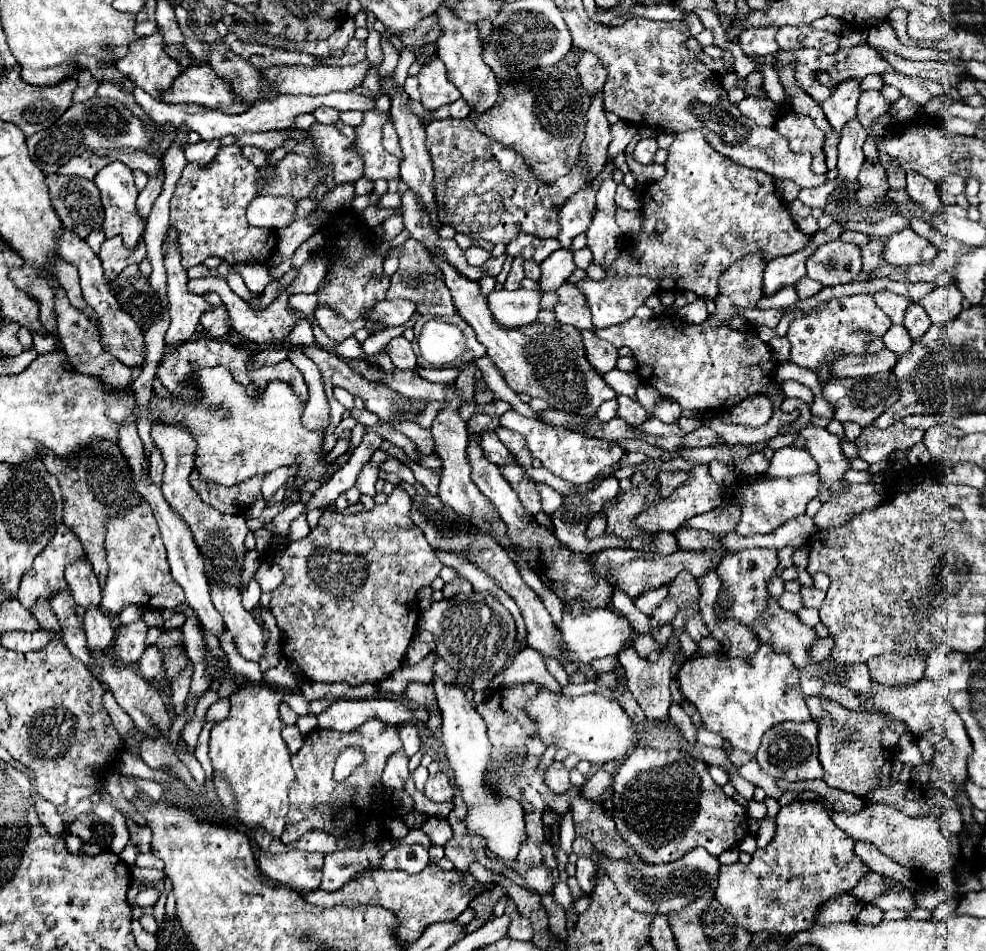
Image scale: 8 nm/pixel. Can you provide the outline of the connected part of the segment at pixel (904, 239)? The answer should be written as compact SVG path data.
M912 228L888 236L886 240L886 260L894 266L914 266L928 264L936 256L936 248L930 240L918 236Z

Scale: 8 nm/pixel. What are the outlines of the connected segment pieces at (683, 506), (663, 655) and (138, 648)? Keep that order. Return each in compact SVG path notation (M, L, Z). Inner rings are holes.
M698 464L690 472L692 472L692 480L684 482L678 490L674 490L670 500L666 500L664 504L660 504L656 508L648 508L648 512L642 512L636 518L636 524L640 528L644 528L644 530L651 533L660 531L674 533L691 517L712 511L721 505L722 494L718 494L718 486L714 486L712 478L708 476L708 466L706 464Z
M684 604L684 606L678 610L676 618L670 622L674 634L672 634L672 638L666 642L666 646L662 648L658 662L650 664L648 660L640 660L640 656L636 656L634 648L626 648L626 650L620 652L620 656L618 656L618 662L620 662L622 668L626 670L628 690L634 694L636 702L642 706L642 710L644 710L644 714L646 714L648 720L668 720L668 708L670 708L670 702L672 702L672 698L670 698L670 680L672 680L670 668L672 668L672 664L674 664L674 658L682 652L682 646L680 646L680 640L678 640L678 638L680 638L682 632L686 632L686 622L688 622L688 618L690 618L692 614L694 614L694 608L692 608L690 604Z
M142 618L132 622L132 624L122 626L120 634L116 638L116 646L114 646L116 658L120 662L126 662L126 664L138 662L140 656L144 654L144 650L148 648L146 634L148 634L148 624Z

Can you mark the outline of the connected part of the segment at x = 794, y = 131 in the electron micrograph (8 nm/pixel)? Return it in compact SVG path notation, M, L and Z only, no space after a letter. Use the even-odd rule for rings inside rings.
M786 112L782 114L774 128L784 134L790 142L792 152L810 152L812 154L812 172L814 174L826 174L826 162L824 162L824 132L820 132L808 116L800 116L796 112Z

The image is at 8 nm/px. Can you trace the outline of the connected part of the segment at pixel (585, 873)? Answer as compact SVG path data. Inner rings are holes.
M586 856L578 858L578 862L576 862L576 880L578 880L584 894L588 894L592 890L594 872L596 872L596 864L594 864L592 858L586 858Z

